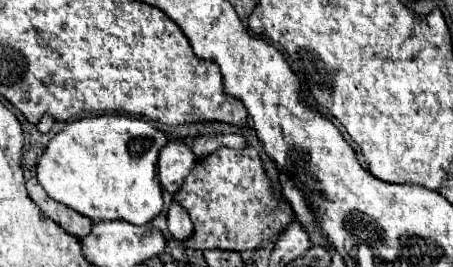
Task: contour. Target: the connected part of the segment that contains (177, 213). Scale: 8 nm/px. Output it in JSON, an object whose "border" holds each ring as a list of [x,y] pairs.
{"border":[[[172,204],[170,212],[168,212],[168,230],[178,242],[184,242],[194,232],[194,226],[192,226],[188,214],[176,204]]]}

